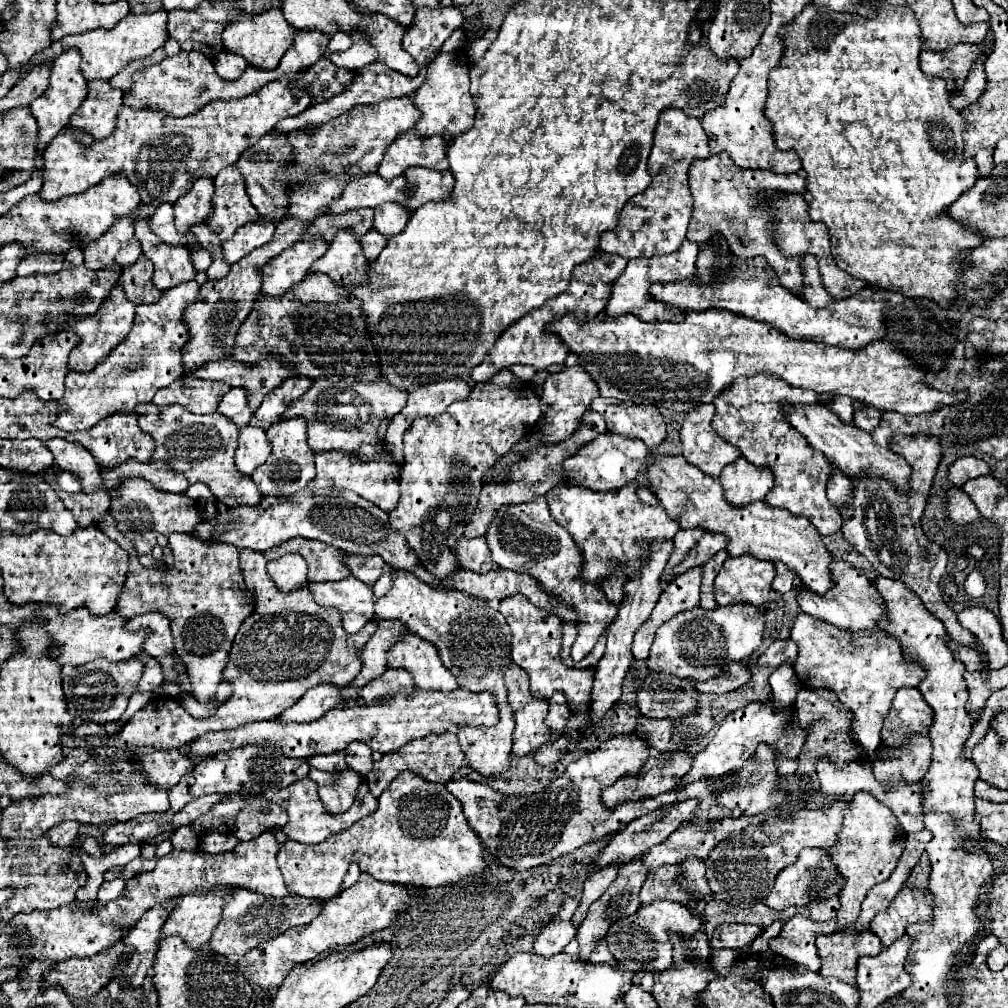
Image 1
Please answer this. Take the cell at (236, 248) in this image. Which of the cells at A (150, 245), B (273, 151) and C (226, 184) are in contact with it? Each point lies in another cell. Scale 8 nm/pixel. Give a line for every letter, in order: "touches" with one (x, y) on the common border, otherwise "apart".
A: apart
B: touches (268, 220)
C: touches (239, 228)

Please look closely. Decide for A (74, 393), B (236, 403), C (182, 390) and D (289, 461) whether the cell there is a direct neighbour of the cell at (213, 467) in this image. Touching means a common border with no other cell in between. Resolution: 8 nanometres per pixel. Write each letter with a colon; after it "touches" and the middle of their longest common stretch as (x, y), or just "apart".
A: touches (140, 403)
B: touches (227, 419)
C: touches (183, 407)
D: touches (256, 486)

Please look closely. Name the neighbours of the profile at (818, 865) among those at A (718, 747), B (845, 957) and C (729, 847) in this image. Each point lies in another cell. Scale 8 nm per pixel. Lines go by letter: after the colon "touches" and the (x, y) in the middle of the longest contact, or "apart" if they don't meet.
A: apart
B: apart
C: touches (790, 865)

